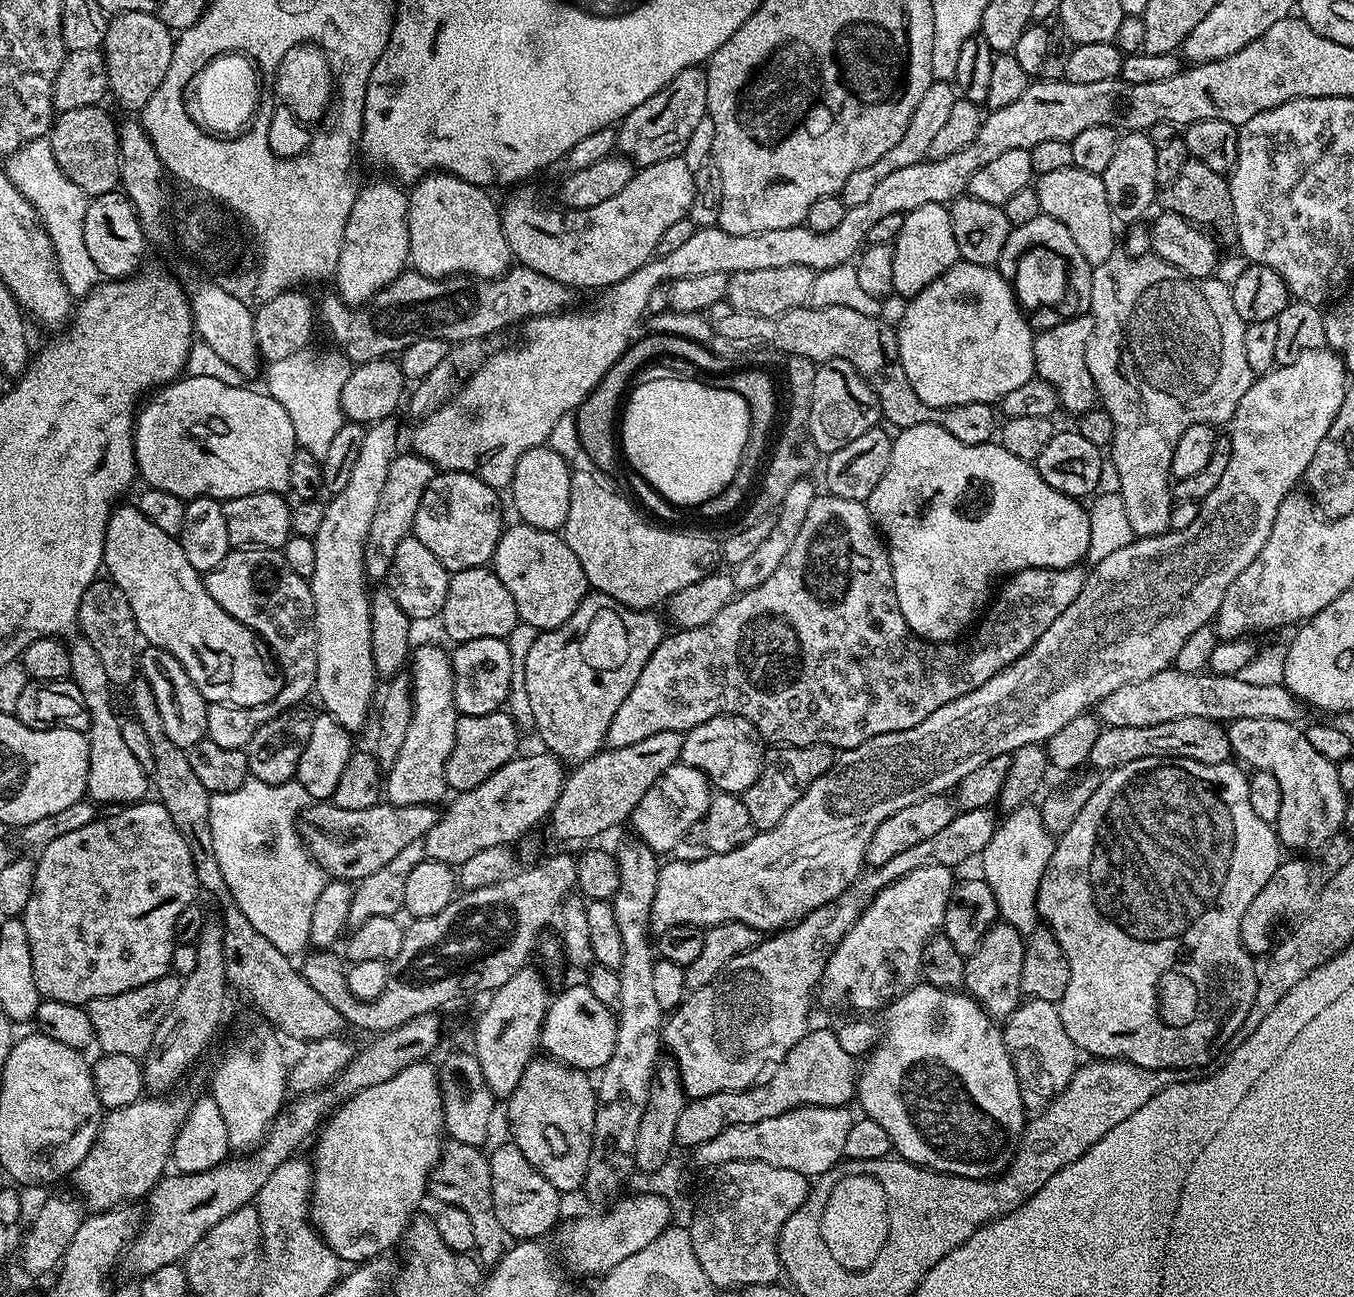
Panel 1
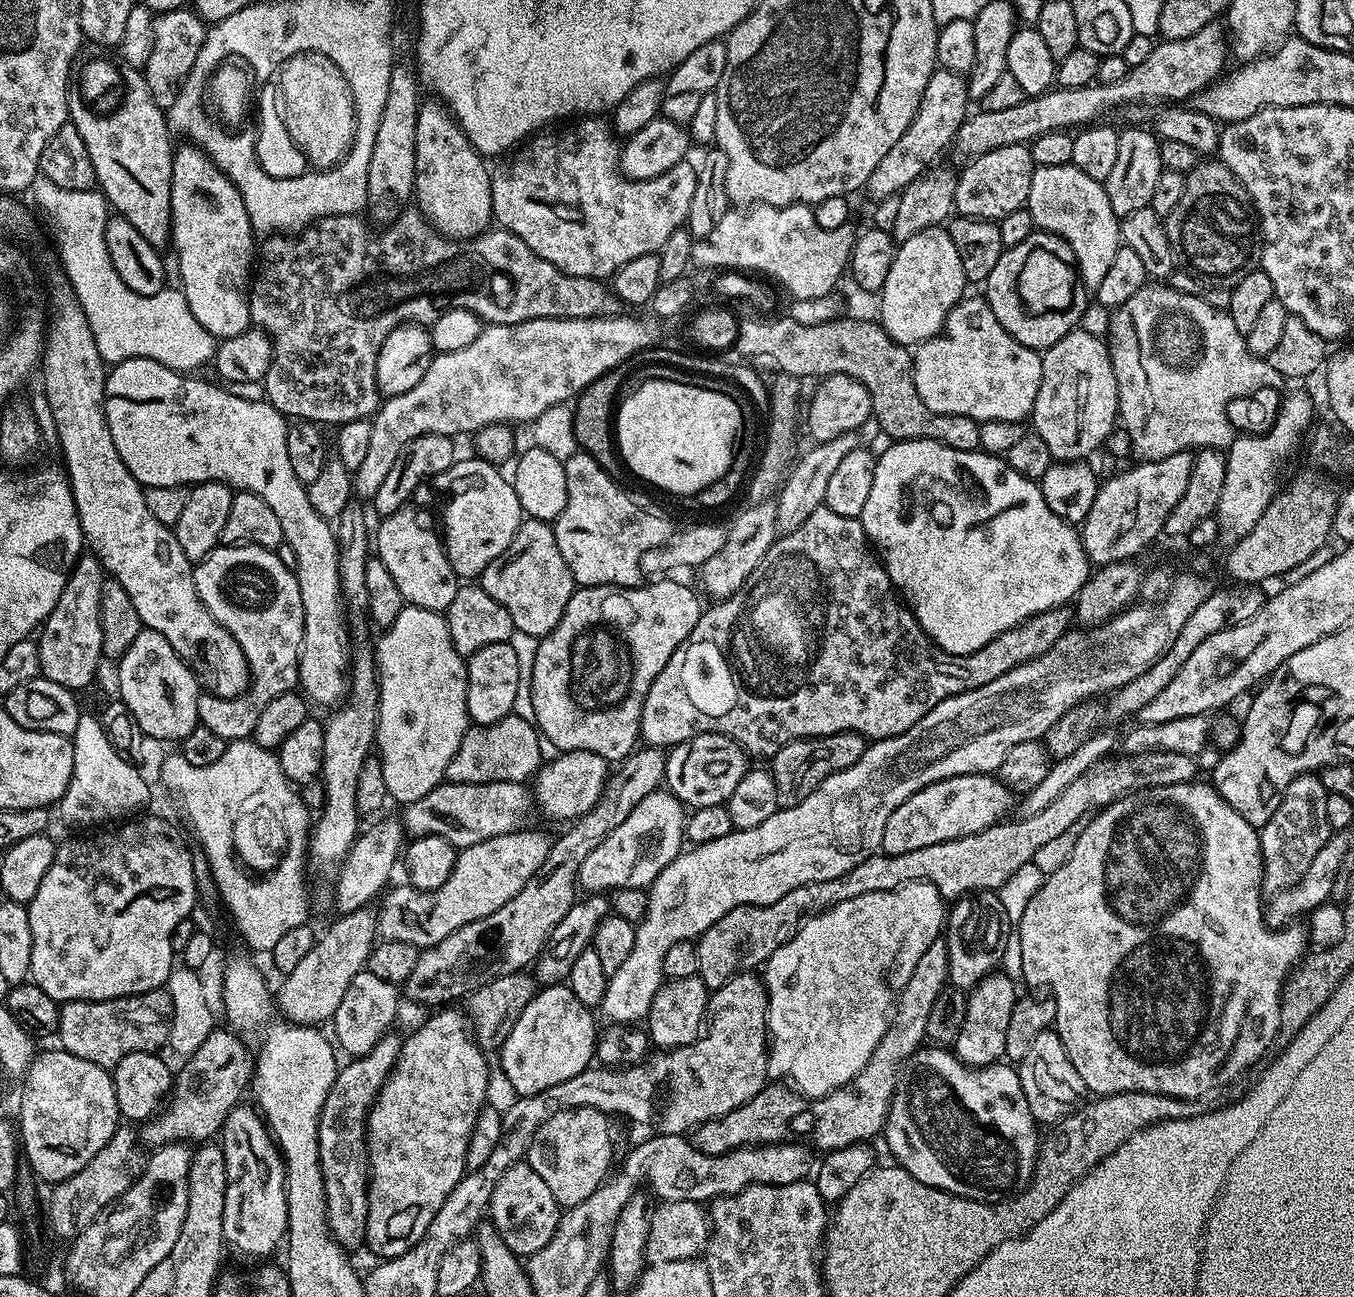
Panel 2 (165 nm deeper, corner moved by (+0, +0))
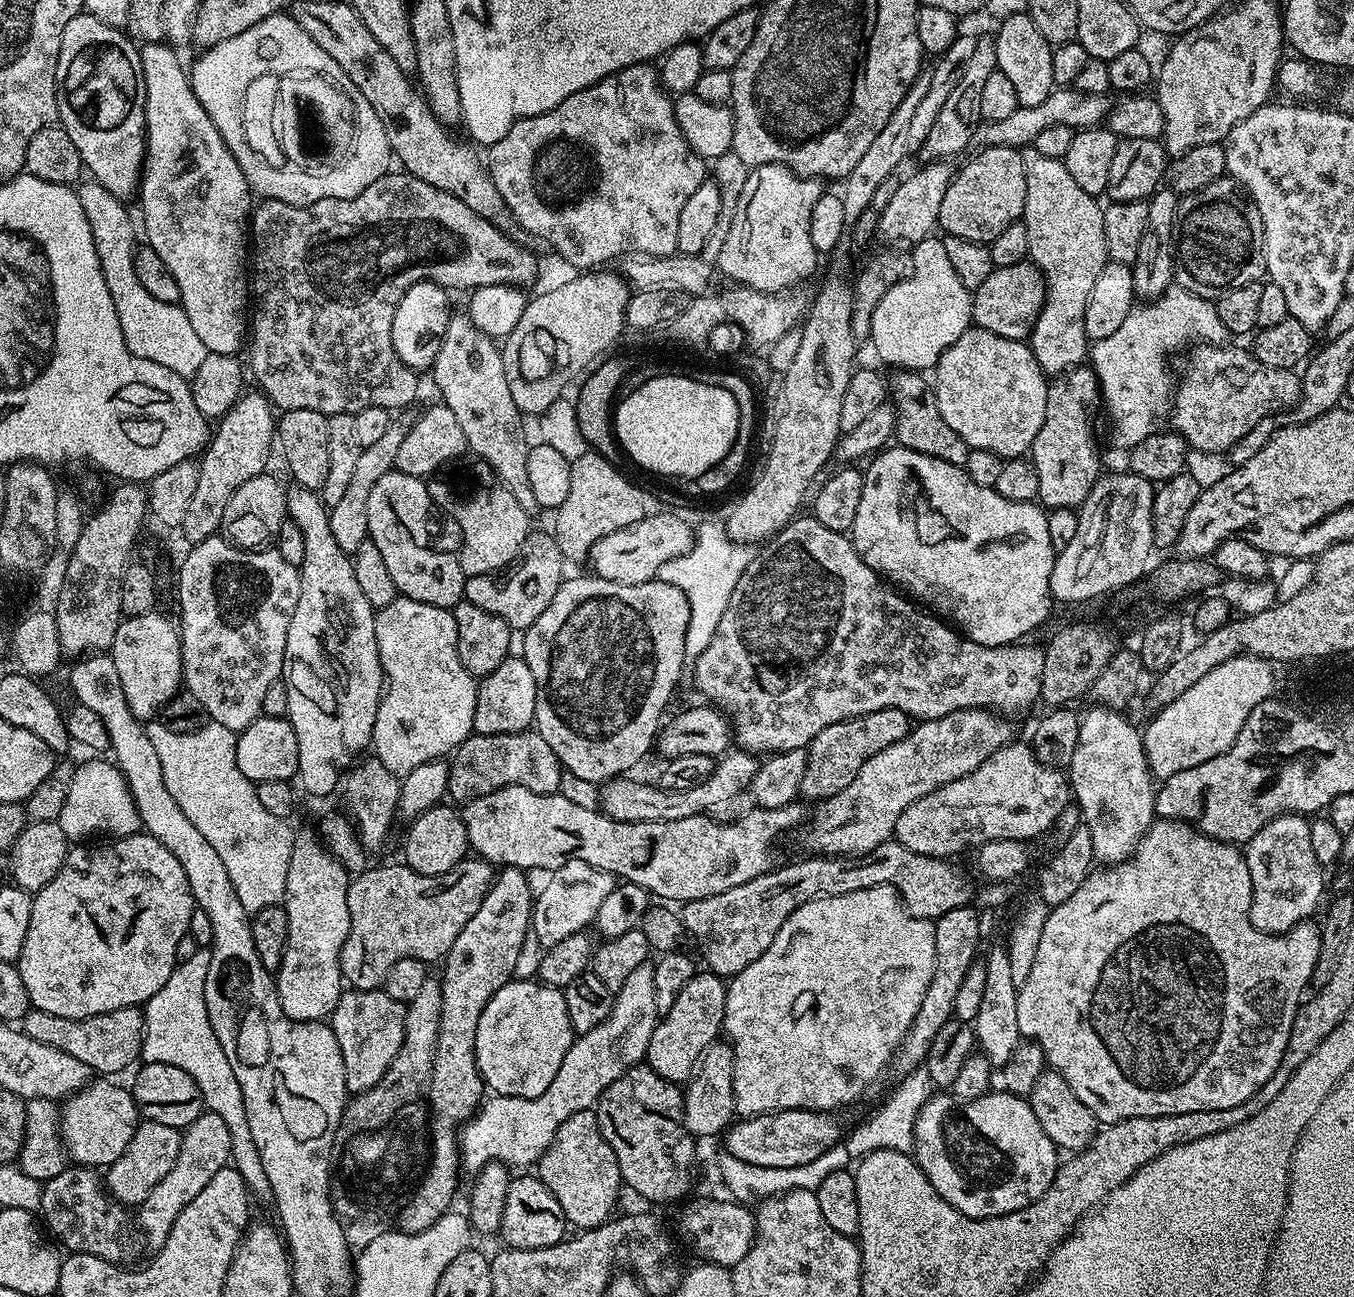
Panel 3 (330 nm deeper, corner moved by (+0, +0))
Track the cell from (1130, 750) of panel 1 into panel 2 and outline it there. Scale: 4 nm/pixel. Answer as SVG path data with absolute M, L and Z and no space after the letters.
M1148 752L1133 756L1124 754L1120 758L1113 764L1101 762L1086 770L1082 778L1066 786L1066 790L1062 790L1062 794L1058 794L1058 798L1054 798L1054 802L1050 802L1050 806L1038 814L1020 816L1016 820L1008 818L978 834L959 836L957 840L938 842L934 846L922 846L922 850L909 850L907 854L877 854L858 862L854 870L838 878L798 886L798 890L782 894L778 902L770 902L766 906L738 906L730 910L730 914L718 918L718 922L714 922L714 926L710 926L710 930L703 932L695 941L698 975L708 989L715 990L745 967L744 959L747 956L747 967L759 969L767 964L778 946L785 944L798 931L804 921L838 906L838 902L858 898L858 894L894 890L915 880L930 882L948 902L959 900L971 892L996 892L1004 885L1006 878L1014 874L1014 870L1032 862L1040 847L1046 846L1046 842L1054 842L1058 834L1066 834L1070 826L1081 823L1089 814L1095 814L1107 804L1142 788L1187 784L1197 779L1197 761L1186 754Z

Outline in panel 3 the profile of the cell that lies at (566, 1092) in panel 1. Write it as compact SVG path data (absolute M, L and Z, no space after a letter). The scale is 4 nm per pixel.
M592 1108L570 1114L554 1134L554 1142L543 1152L538 1161L540 1180L558 1198L562 1214L576 1230L591 1230L604 1224L617 1211L622 1196L622 1181L618 1158L610 1150L610 1142L598 1130L598 1118Z

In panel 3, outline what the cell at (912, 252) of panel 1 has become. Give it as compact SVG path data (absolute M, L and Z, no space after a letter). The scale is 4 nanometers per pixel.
M933 234L919 240L911 249L912 267L908 276L898 282L890 290L886 290L886 298L878 302L878 310L874 310L870 345L880 355L884 364L890 364L894 370L907 370L921 374L935 369L938 358L951 344L958 342L962 334L972 324L972 292L958 278L950 257L946 255L946 246L939 235Z

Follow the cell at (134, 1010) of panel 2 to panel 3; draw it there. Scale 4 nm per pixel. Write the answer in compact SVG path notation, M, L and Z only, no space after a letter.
M29 1007L22 1021L22 1030L34 1038L34 1042L54 1046L54 1050L62 1050L78 1058L78 1062L86 1062L93 1073L112 1074L108 1072L120 1072L137 1063L140 1048L144 1045L144 1013L139 1007L123 1008L75 1020L58 1018L58 1014L46 1014L46 1010Z

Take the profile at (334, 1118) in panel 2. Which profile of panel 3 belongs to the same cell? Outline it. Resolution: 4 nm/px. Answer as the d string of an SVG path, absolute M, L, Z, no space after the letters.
M429 978L418 998L406 1005L404 1010L404 1044L398 1050L394 1062L386 1070L386 1074L370 1090L357 1092L347 1101L343 1121L347 1129L376 1127L384 1123L385 1117L391 1116L396 1107L411 1099L417 1098L427 1089L428 1079L432 1077L434 1054L438 1046L438 1030L442 1018L441 981Z

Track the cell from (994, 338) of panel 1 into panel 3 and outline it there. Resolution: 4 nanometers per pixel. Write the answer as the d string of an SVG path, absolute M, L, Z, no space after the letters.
M969 326L938 358L934 369L934 391L938 402L938 411L942 418L956 433L969 450L990 450L1001 458L1020 458L1031 449L1038 430L1046 418L1046 398L1048 397L1049 377L1038 366L1031 347L1023 340L1002 338L985 328Z

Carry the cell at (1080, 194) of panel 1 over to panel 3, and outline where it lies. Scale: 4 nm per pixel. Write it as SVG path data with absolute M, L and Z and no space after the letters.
M1031 146L1025 147L1023 153L1026 166L1026 206L1022 222L1030 237L1028 260L1044 276L1044 305L1032 327L1030 347L1034 358L1038 358L1038 366L1042 366L1049 377L1055 378L1070 368L1083 365L1090 352L1090 341L1086 334L1086 302L1102 266L1109 262L1104 208L1097 197L1086 194L1086 190L1074 182L1074 177L1070 175L1070 170L1066 170L1063 160L1046 158L1046 154L1038 154L1038 150Z

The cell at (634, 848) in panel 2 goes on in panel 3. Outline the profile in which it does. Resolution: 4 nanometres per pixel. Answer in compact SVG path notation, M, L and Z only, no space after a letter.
M581 860L566 862L566 866L555 868L547 877L544 889L537 891L532 905L531 935L536 936L545 949L555 946L576 932L585 931L595 921L598 906L614 890L618 883L617 877L610 872L603 872L594 866L586 866Z

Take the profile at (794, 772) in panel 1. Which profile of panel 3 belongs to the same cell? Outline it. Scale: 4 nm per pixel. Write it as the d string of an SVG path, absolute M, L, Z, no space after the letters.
M874 710L865 716L850 718L838 722L834 726L826 726L822 734L815 736L806 749L808 761L806 774L802 774L800 796L805 801L823 802L834 794L846 790L854 778L858 778L858 770L874 758L886 746L894 746L894 742L902 742L910 730L910 718L902 710Z

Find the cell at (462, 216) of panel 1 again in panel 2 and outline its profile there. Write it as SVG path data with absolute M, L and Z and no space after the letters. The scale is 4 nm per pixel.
M428 99L416 112L415 207L443 235L453 238L478 236L494 220L489 165L484 165L487 164L485 157L466 138L447 107L439 99Z

